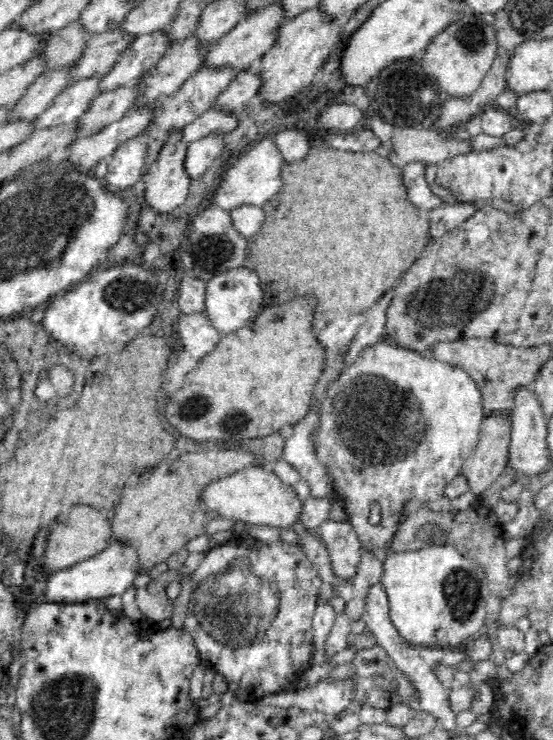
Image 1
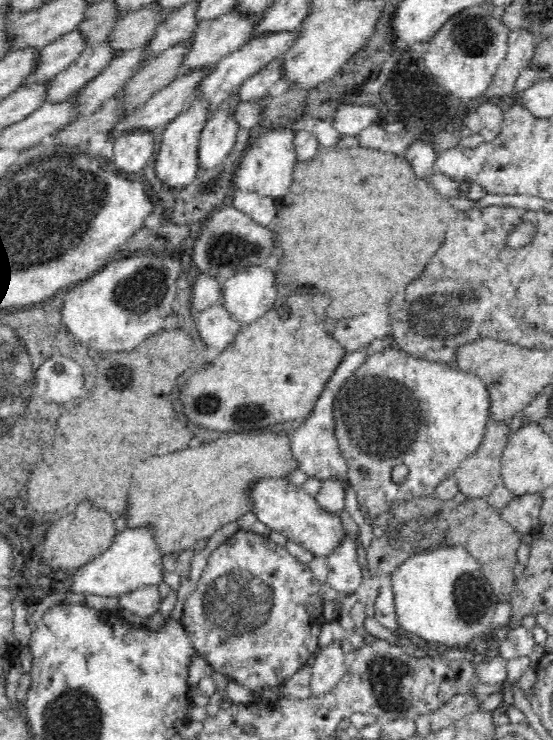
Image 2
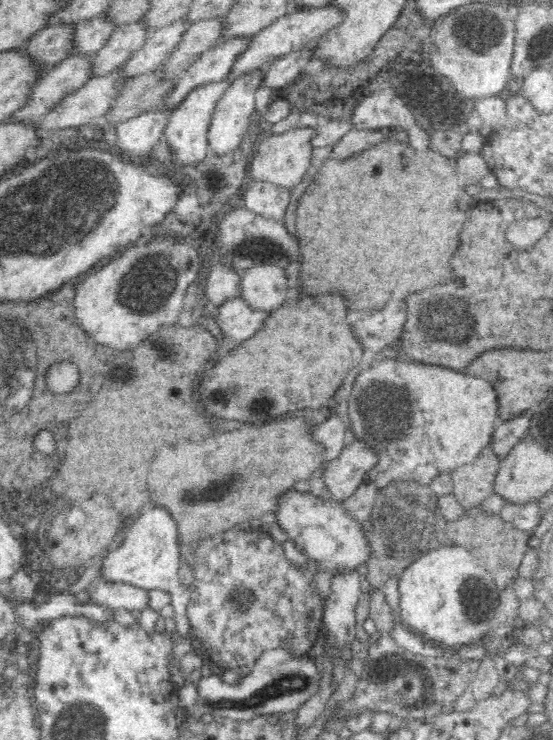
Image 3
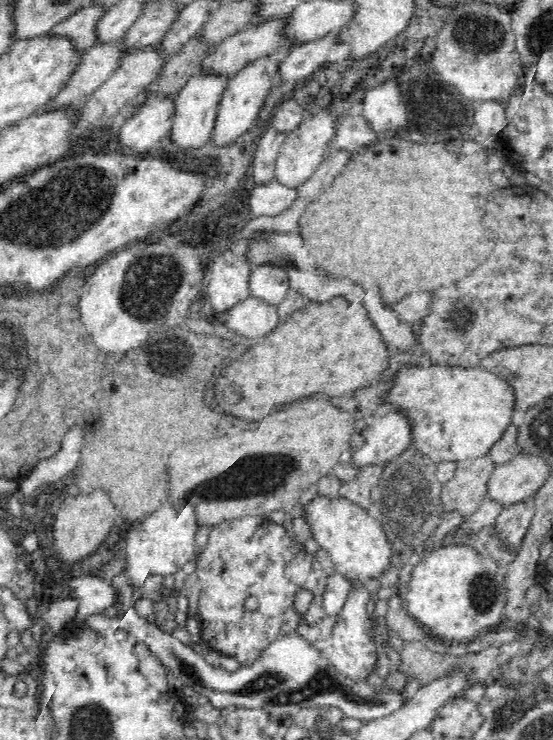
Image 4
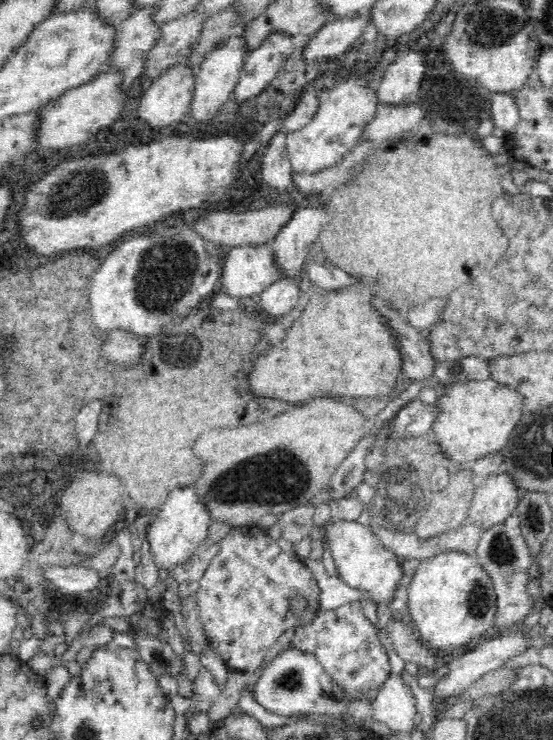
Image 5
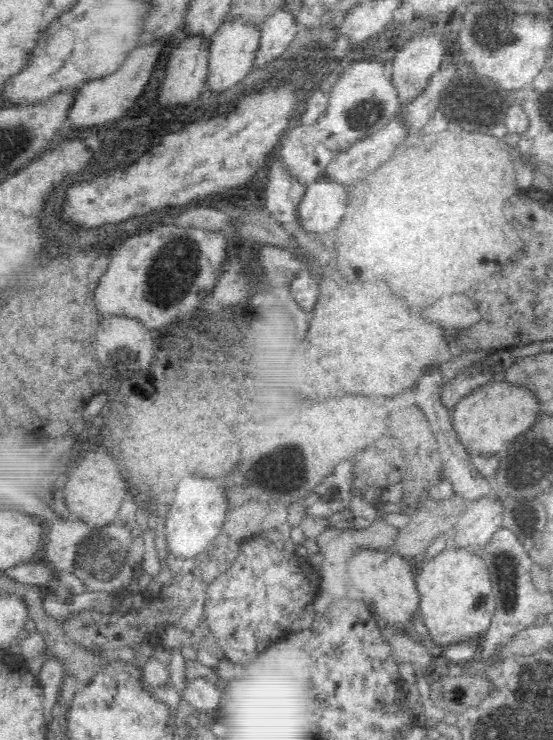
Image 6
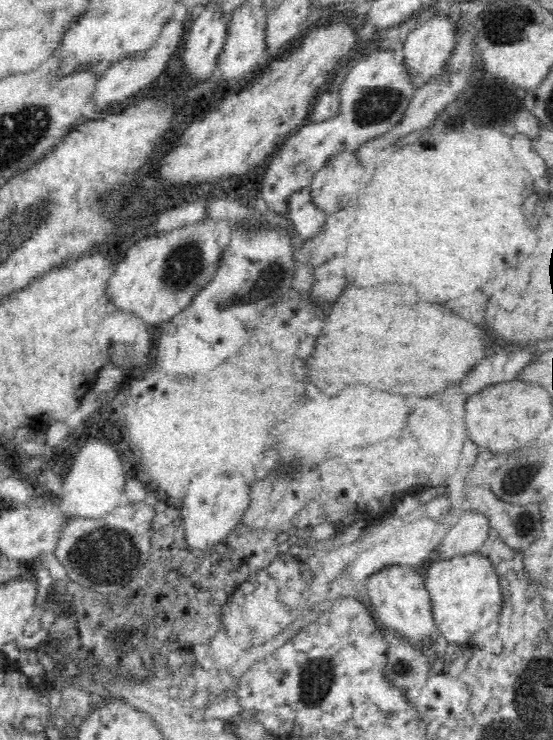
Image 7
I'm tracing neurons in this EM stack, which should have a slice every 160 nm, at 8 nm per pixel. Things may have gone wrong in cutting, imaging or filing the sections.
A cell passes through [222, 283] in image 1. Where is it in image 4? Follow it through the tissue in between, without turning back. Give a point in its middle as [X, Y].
[272, 283]

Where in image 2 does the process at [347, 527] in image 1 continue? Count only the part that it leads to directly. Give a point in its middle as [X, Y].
[345, 576]

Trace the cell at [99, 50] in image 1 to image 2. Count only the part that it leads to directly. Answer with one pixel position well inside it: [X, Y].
[137, 29]

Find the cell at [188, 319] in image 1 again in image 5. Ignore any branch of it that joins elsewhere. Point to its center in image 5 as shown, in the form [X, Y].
[284, 297]

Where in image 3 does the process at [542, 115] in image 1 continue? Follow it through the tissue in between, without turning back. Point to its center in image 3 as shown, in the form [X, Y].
[545, 87]

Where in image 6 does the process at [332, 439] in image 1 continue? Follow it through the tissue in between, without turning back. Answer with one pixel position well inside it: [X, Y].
[487, 421]

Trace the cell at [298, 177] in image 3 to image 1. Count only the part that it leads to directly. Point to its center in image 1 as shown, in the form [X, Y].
[257, 176]

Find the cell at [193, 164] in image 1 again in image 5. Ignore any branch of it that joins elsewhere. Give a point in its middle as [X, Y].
[262, 66]

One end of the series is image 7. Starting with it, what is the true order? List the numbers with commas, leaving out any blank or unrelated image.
7, 6, 5, 4, 3, 2, 1

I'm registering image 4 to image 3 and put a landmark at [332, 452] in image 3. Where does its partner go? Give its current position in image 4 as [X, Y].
[337, 445]

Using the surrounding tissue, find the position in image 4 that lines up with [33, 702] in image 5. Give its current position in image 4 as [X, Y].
[28, 709]

